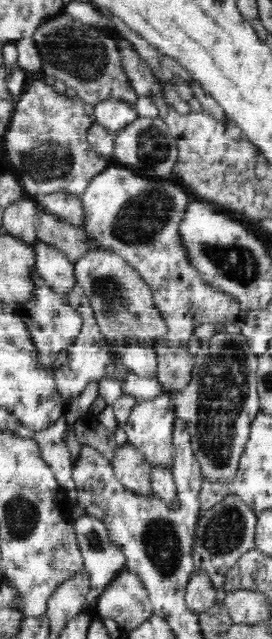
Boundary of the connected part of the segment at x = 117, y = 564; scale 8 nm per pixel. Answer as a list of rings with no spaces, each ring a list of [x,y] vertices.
[[[86,515],[82,517],[74,526],[76,547],[80,551],[83,560],[83,568],[90,578],[90,594],[86,595],[86,610],[94,616],[100,594],[112,583],[118,575],[127,568],[127,560],[124,551],[114,544],[106,525],[96,519]]]

